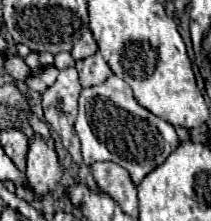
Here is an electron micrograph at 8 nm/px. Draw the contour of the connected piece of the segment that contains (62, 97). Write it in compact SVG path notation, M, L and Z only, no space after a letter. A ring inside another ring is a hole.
M74 67L62 69L58 73L58 79L52 87L46 89L42 95L42 107L44 107L44 121L52 125L54 131L58 131L62 145L72 155L74 163L82 165L80 155L80 139L74 131L74 121L78 115L78 95L80 95L80 81L78 71Z

